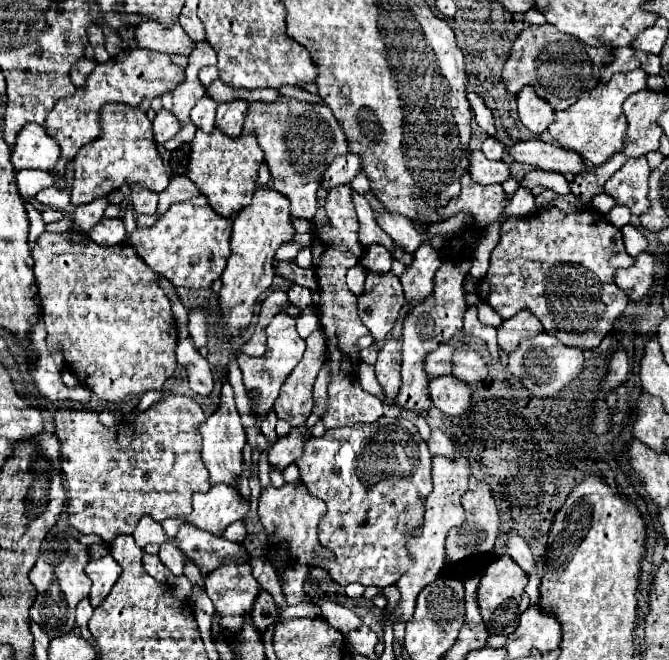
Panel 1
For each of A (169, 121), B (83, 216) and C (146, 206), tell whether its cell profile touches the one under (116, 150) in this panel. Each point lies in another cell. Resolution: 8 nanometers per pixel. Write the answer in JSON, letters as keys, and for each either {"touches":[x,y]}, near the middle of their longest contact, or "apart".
{"A":{"touches":[153,134]},"B":{"touches":[91,201]},"C":{"touches":[146,186]}}

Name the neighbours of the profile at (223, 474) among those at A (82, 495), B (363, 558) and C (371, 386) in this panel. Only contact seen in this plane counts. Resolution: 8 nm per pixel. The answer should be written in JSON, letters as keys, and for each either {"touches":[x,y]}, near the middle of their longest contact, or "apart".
{"A":{"touches":[201,450]},"B":"apart","C":"apart"}

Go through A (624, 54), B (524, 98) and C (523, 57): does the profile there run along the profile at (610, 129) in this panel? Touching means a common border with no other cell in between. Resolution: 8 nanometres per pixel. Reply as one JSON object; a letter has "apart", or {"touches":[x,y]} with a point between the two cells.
{"A":{"touches":[620,72]},"B":{"touches":[552,121]},"C":{"touches":[578,98]}}

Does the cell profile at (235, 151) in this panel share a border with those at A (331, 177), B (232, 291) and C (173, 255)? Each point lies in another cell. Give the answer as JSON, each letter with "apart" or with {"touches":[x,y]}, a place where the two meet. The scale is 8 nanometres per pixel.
{"A":"apart","B":{"touches":[246,204]},"C":{"touches":[217,212]}}

